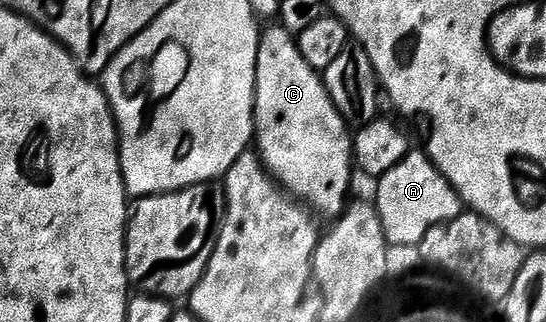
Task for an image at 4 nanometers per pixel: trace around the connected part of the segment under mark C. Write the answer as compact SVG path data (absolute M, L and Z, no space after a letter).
M271 25L271 27L262 32L259 36L259 48L257 49L257 81L255 82L255 137L254 146L257 148L257 154L263 161L264 167L267 168L272 179L280 184L284 191L290 193L294 198L302 201L312 212L318 213L320 216L331 215L330 217L338 217L347 210L349 206L349 198L347 194L351 191L351 174L356 174L357 164L355 162L355 145L353 142L353 131L349 126L343 114L337 109L337 105L332 101L331 95L327 91L327 85L323 81L322 74L313 69L313 65L309 65L309 61L305 61L305 57L301 57L301 49L296 36L290 35L282 25Z

